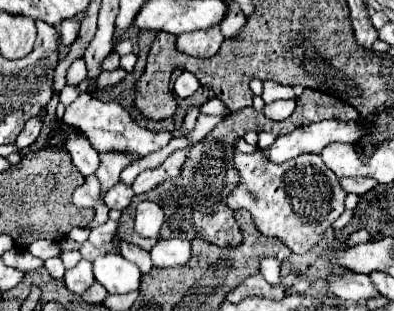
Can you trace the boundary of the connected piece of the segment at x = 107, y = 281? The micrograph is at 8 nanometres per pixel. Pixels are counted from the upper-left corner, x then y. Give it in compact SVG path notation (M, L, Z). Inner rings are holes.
M107 253L93 261L95 279L109 293L131 293L139 289L139 269L119 253Z

